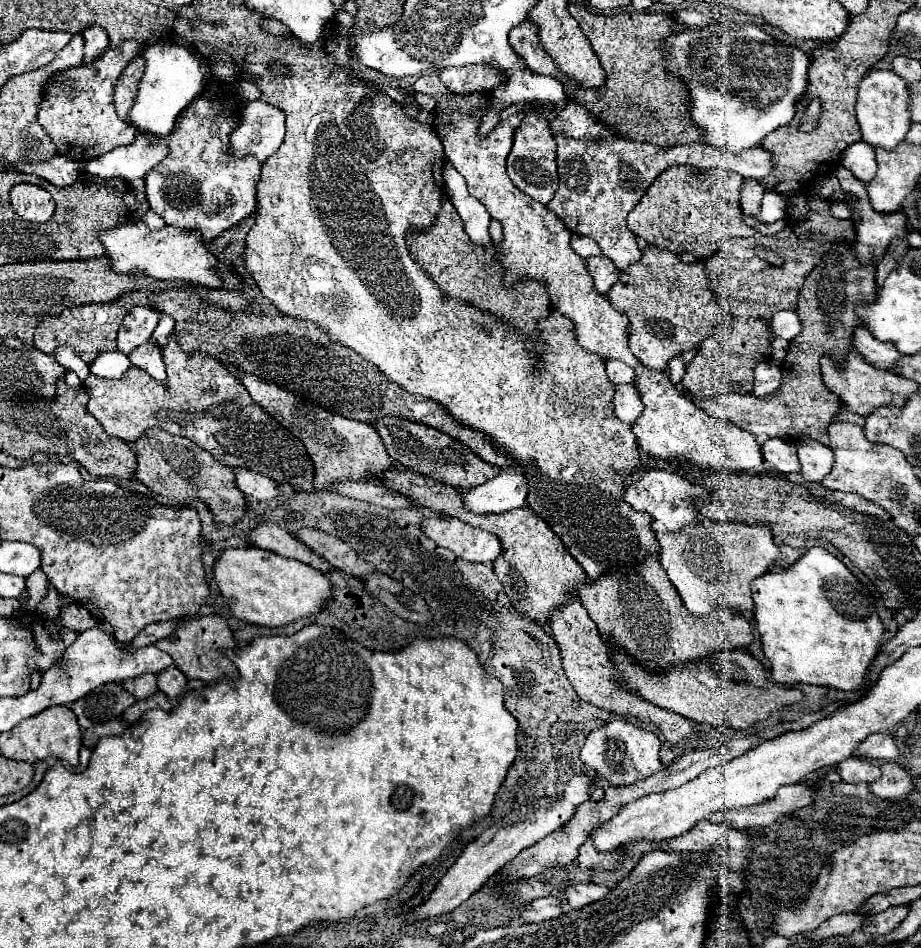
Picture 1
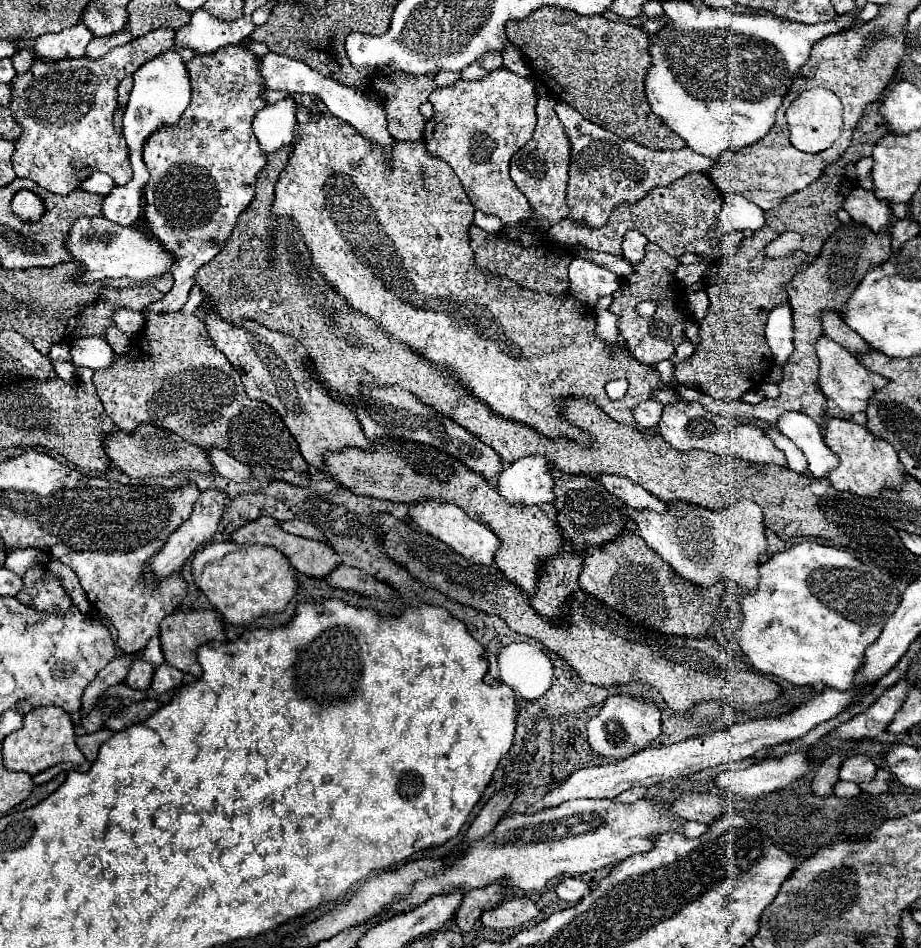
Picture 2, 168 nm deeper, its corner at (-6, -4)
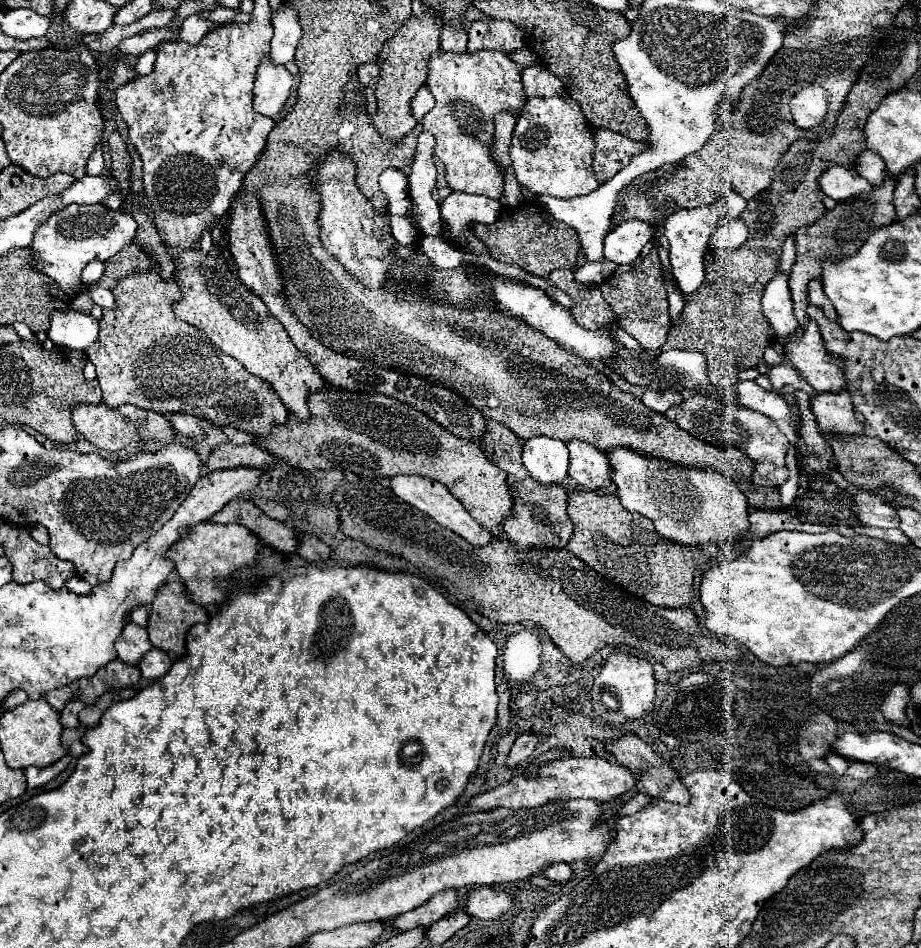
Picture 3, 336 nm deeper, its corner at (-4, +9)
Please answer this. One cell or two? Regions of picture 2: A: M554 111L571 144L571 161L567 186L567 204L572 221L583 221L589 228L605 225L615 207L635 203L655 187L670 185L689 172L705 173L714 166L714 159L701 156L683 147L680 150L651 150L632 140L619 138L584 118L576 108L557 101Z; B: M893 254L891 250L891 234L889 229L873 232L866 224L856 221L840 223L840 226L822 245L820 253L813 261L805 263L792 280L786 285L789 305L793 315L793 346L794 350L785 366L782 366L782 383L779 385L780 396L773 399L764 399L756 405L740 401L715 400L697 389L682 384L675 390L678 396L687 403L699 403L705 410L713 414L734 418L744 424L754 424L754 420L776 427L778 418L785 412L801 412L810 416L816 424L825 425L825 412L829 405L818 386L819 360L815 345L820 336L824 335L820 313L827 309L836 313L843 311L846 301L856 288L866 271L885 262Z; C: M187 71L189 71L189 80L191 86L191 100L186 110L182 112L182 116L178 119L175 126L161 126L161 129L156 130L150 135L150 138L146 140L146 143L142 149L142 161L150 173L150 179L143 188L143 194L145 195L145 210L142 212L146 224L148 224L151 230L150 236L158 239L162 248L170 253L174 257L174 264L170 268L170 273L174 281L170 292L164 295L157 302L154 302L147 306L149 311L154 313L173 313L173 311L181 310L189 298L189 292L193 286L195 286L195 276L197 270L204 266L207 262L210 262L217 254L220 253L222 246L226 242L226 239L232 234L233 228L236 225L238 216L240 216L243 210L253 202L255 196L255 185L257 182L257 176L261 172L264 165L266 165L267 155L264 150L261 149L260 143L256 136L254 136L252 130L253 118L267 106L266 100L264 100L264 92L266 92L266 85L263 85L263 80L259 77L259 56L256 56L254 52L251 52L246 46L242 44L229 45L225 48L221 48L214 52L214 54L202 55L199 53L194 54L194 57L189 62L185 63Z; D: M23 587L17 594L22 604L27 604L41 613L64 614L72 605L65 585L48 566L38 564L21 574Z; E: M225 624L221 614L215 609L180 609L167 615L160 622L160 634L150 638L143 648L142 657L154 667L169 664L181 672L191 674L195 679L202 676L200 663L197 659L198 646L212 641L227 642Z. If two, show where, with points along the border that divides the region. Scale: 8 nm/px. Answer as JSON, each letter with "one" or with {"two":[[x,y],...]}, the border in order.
{"A":"one","B":"one","C":"one","D":"one","E":{"two":[[159,635],[159,647],[165,663]]}}

